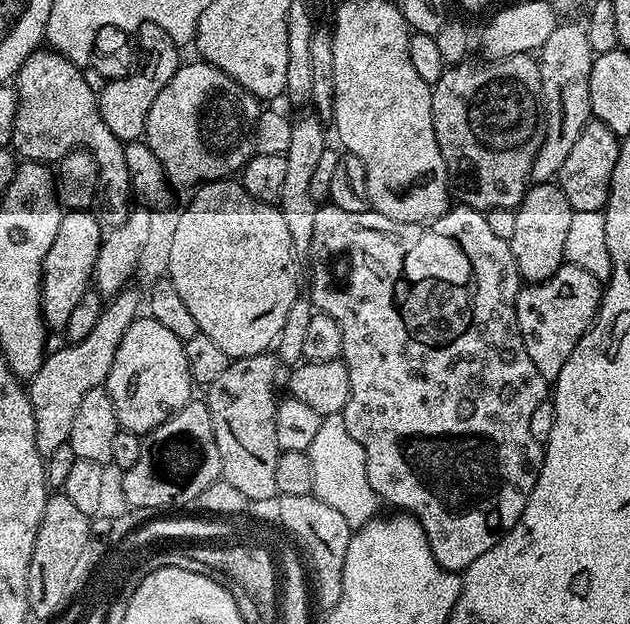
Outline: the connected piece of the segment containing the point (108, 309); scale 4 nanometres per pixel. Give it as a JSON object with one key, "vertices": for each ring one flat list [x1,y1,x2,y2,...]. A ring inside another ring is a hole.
{"vertices":[[132,287,121,289,115,297,105,304,103,311,100,312,100,318,90,331,90,335,86,335,86,339,65,344,63,346,65,349,56,349,53,353,51,350,45,356,42,367,38,367,36,374,27,382,26,392,34,411,34,439,41,457,47,459,54,451,58,451,58,447,68,443,70,426,74,423,74,414,78,412,82,398,89,391,99,389,107,382,110,367,114,363,114,351,118,351,118,343,122,343,122,335,126,335,126,327,130,327,130,323,136,320,141,309,141,294]]}

